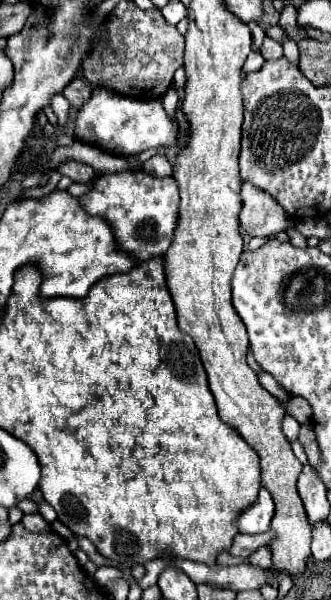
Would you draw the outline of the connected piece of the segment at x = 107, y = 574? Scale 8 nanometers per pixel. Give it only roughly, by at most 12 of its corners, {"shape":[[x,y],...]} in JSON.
{"shape":[[99,568],[95,580],[99,584],[121,578],[117,568]]}

